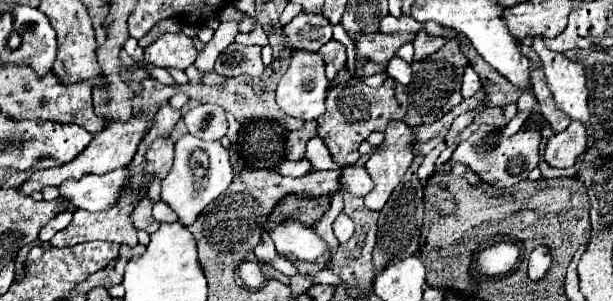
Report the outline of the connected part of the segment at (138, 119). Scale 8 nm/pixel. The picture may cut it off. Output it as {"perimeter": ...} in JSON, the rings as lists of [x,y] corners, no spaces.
{"perimeter":[[[140,111],[140,113],[134,113],[128,121],[112,121],[106,125],[104,131],[100,131],[92,143],[84,149],[84,153],[80,153],[74,161],[66,163],[66,165],[60,165],[60,167],[54,167],[54,169],[46,169],[46,171],[36,171],[32,177],[28,177],[24,181],[24,185],[20,185],[20,191],[24,191],[26,195],[30,195],[32,191],[40,191],[44,185],[60,185],[64,179],[80,179],[82,175],[86,173],[98,173],[98,175],[104,175],[108,171],[114,171],[118,167],[126,167],[134,153],[136,153],[136,147],[138,143],[144,139],[146,135],[146,129],[148,129],[148,113],[146,111]]]}

